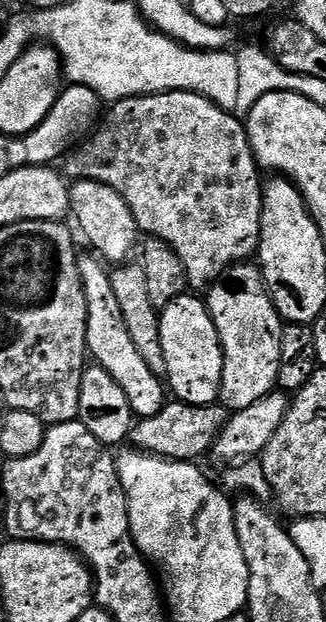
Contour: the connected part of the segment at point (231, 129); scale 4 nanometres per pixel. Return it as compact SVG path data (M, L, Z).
M150 92L148 96L130 96L124 100L114 101L114 103L112 103L108 108L111 109L109 109L108 112L106 109L106 111L102 113L97 127L90 133L89 138L84 139L82 143L80 143L78 147L76 147L74 151L72 151L70 155L66 157L65 163L67 163L67 165L64 167L62 166L61 168L63 176L71 182L78 180L96 180L98 183L112 187L113 190L115 190L117 194L119 194L121 198L124 199L124 202L128 204L128 208L132 212L132 216L135 219L138 231L140 233L146 234L148 237L155 237L157 239L164 240L165 243L167 243L168 246L172 249L172 251L175 252L177 258L180 259L181 266L183 267L184 274L186 276L186 283L190 285L192 289L200 288L200 290L206 290L210 288L211 285L214 284L215 281L218 280L219 277L227 271L227 269L233 268L237 264L250 261L259 250L259 231L261 230L261 214L263 213L263 188L261 187L261 180L259 184L259 175L261 175L261 172L255 163L255 155L253 155L251 152L251 144L247 140L247 129L245 127L244 121L240 119L238 115L227 112L223 108L218 108L218 106L216 106L212 100L205 98L201 94L197 94L196 92Z

